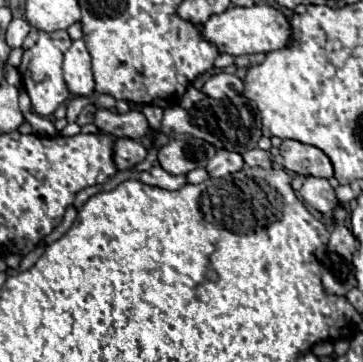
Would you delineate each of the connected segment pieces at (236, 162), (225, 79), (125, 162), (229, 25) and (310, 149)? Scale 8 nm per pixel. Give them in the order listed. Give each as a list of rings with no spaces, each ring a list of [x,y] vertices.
[[[218,150],[214,154],[214,158],[208,162],[206,170],[208,170],[210,178],[222,178],[226,174],[242,170],[242,166],[244,166],[244,160],[240,154],[228,152],[228,150]]]
[[[214,74],[204,86],[202,86],[202,92],[208,96],[208,98],[232,98],[232,96],[238,96],[242,94],[242,80],[234,74]]]
[[[118,138],[114,144],[114,162],[118,166],[118,170],[130,170],[136,164],[144,162],[148,156],[148,150],[130,138]]]
[[[230,6],[222,14],[210,16],[200,30],[202,38],[218,48],[220,54],[230,54],[230,56],[242,56],[242,54],[256,54],[256,52],[272,52],[280,50],[288,44],[290,38],[290,24],[286,16],[272,8],[272,6]]]
[[[284,140],[280,146],[280,156],[284,160],[284,168],[300,176],[316,176],[316,178],[332,176],[332,164],[328,156],[314,146],[296,140]]]

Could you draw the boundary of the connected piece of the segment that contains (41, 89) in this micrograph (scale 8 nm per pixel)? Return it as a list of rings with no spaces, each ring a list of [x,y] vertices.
[[[40,30],[38,34],[40,34],[38,42],[24,52],[18,72],[22,76],[22,84],[24,84],[30,100],[32,100],[34,112],[48,118],[54,114],[54,110],[60,104],[64,104],[70,98],[70,92],[68,92],[66,82],[62,78],[62,56],[70,48],[72,40],[70,40],[66,30],[56,30],[56,32],[42,32]]]

